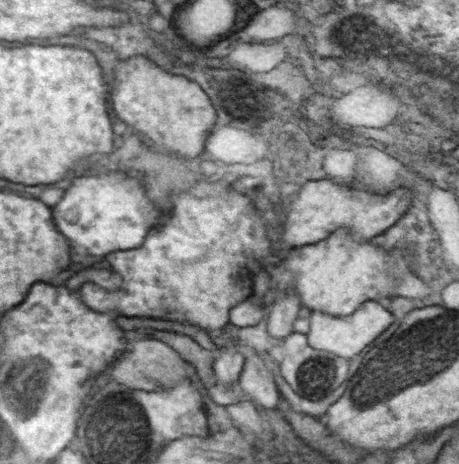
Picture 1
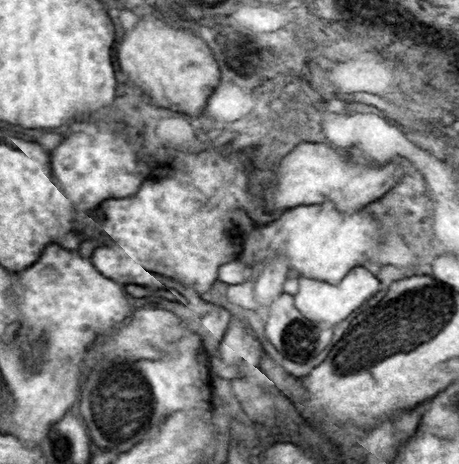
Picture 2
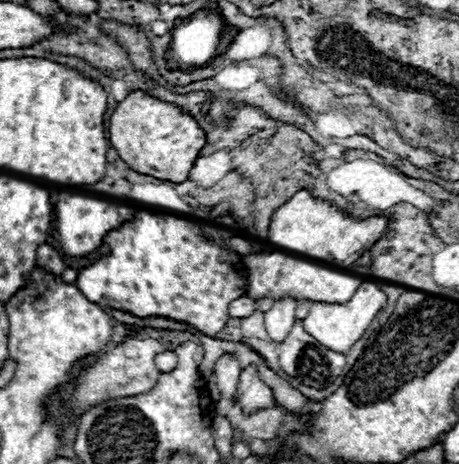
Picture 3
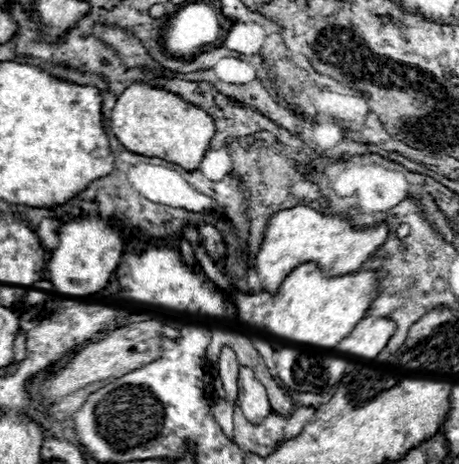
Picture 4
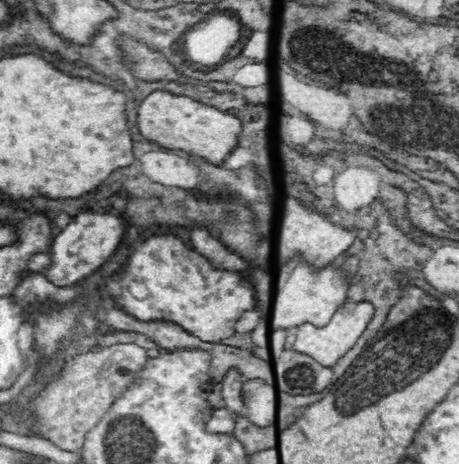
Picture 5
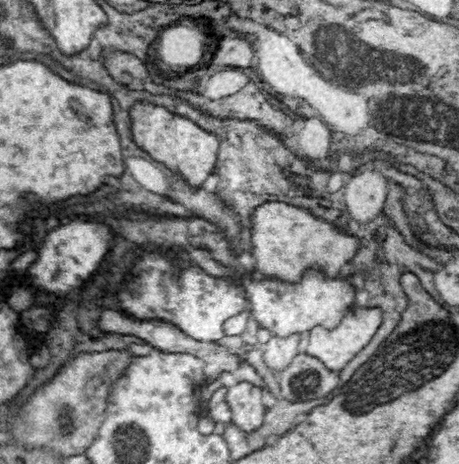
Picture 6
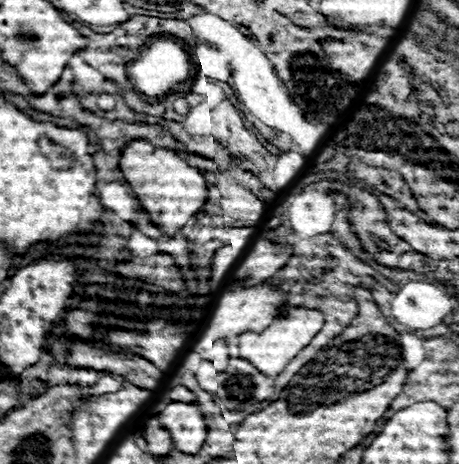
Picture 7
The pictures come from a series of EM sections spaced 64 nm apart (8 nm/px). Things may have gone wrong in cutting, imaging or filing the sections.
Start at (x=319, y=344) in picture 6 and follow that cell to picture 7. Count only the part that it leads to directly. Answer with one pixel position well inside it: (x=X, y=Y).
(x=271, y=352)

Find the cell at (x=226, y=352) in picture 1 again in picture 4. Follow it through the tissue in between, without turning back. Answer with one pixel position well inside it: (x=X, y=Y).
(x=229, y=368)

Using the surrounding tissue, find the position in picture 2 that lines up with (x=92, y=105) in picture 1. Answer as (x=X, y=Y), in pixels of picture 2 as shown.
(x=96, y=52)

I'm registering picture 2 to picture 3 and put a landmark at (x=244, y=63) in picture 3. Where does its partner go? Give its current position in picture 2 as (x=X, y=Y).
(x=258, y=11)

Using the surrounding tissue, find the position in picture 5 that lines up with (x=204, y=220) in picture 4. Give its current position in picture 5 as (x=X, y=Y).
(x=224, y=199)

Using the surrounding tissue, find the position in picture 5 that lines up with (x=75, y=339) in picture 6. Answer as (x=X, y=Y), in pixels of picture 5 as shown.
(x=76, y=335)

